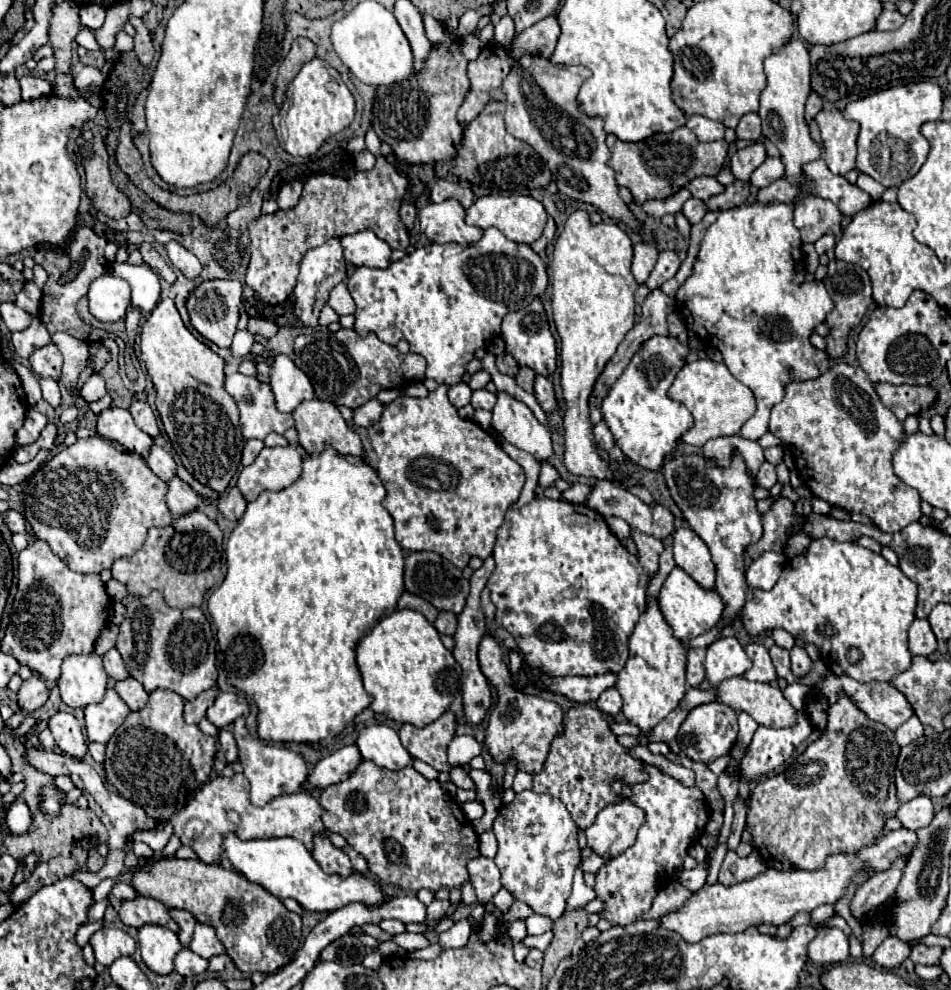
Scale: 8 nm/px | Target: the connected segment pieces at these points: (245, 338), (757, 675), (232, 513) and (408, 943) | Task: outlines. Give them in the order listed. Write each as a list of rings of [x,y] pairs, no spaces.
[[[240,331],[234,335],[234,341],[232,341],[232,347],[230,347],[230,353],[234,357],[244,357],[250,353],[252,349],[252,343],[254,343],[254,335],[248,333],[248,331]]]
[[[756,643],[746,645],[746,655],[752,661],[752,669],[744,675],[748,681],[760,681],[760,683],[776,681],[776,669],[764,645],[756,645]]]
[[[234,487],[234,489],[230,489],[226,495],[220,497],[218,509],[220,509],[220,513],[222,513],[226,519],[238,521],[238,519],[244,515],[244,511],[246,511],[246,501],[244,501],[244,497],[240,495],[240,491]]]
[[[402,933],[402,935],[392,937],[392,941],[394,941],[396,945],[400,945],[402,949],[406,949],[406,951],[420,949],[420,947],[428,945],[428,939],[424,939],[422,935],[416,935],[416,933]]]

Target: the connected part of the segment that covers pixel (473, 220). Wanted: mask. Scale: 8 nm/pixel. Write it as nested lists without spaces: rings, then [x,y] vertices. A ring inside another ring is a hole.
[[[486,195],[474,201],[474,205],[466,211],[466,223],[476,225],[480,229],[496,227],[502,235],[506,235],[510,241],[516,243],[528,243],[532,245],[546,227],[546,209],[540,201],[528,195]]]

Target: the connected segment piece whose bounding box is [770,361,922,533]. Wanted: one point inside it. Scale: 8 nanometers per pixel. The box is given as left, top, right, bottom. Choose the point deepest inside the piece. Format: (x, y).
(842, 438)

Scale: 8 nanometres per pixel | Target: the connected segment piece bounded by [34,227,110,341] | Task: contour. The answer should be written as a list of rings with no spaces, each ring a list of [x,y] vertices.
[[[80,227],[72,241],[68,243],[68,247],[62,249],[42,249],[34,255],[34,263],[42,265],[48,273],[48,281],[42,289],[42,309],[40,309],[40,321],[46,325],[46,329],[50,333],[56,331],[64,331],[76,339],[82,341],[98,341],[100,339],[100,331],[98,329],[86,329],[86,323],[78,317],[76,305],[78,301],[88,293],[90,283],[108,273],[110,267],[104,259],[104,247],[106,247],[106,239],[98,237],[92,229],[88,227]]]

